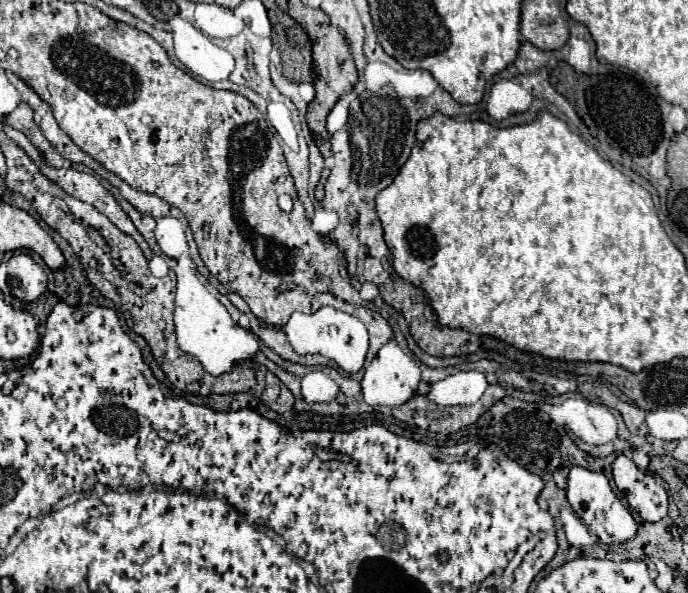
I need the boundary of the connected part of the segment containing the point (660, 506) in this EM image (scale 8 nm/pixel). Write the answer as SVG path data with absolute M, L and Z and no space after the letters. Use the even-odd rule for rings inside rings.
M627 456L613 462L613 480L625 494L629 506L645 520L659 522L667 516L667 492L649 472L641 472Z

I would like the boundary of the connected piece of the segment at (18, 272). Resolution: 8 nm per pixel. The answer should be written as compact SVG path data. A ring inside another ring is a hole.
M15 254L7 262L7 284L11 296L33 302L47 290L47 274L29 254Z

